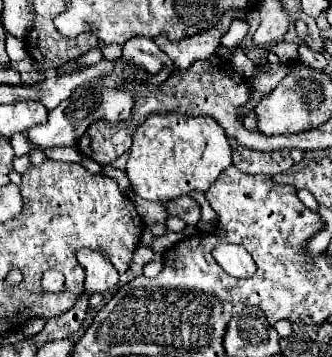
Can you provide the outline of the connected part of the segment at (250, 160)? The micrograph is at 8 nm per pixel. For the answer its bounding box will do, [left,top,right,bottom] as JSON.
[230,140,294,176]

